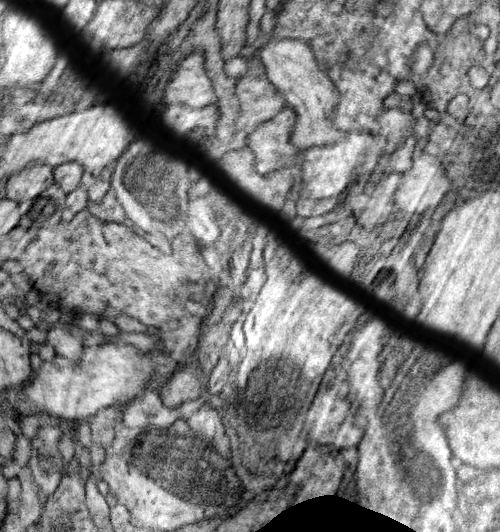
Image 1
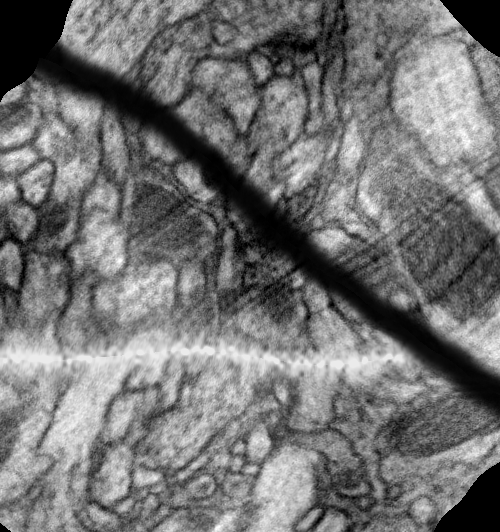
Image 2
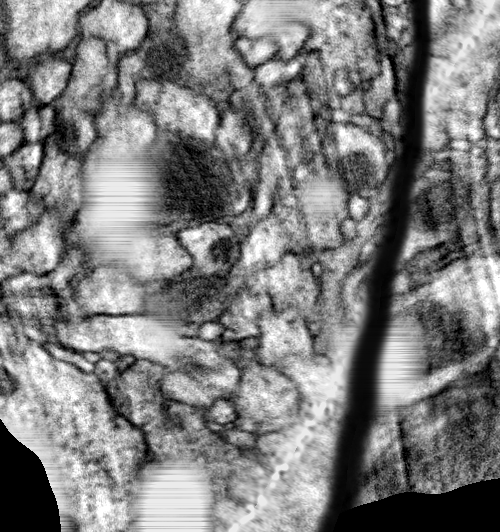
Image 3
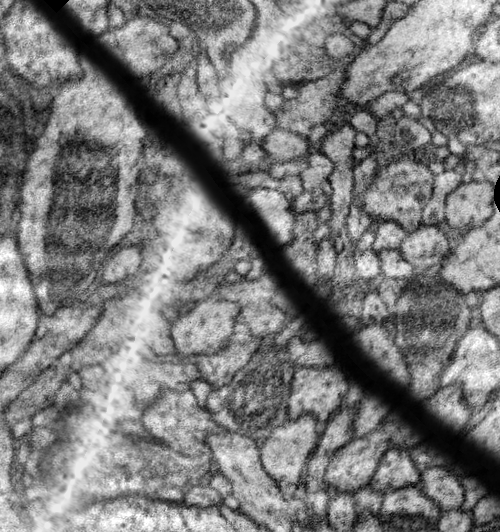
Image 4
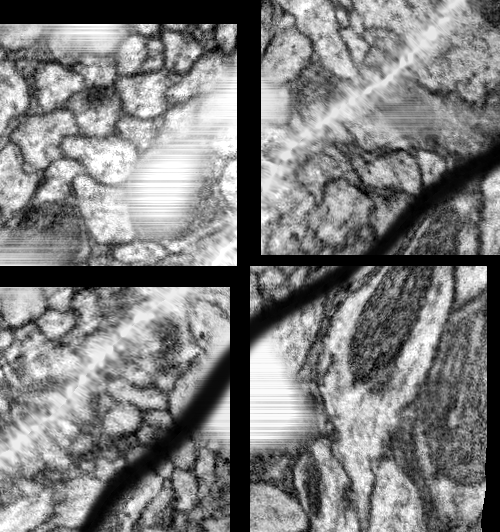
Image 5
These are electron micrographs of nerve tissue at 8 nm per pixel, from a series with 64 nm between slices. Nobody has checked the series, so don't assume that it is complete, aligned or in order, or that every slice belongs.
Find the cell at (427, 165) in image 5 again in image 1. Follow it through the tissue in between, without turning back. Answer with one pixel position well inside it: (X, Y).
(386, 84)

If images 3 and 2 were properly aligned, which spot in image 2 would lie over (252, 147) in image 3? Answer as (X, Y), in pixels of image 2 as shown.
(207, 282)

